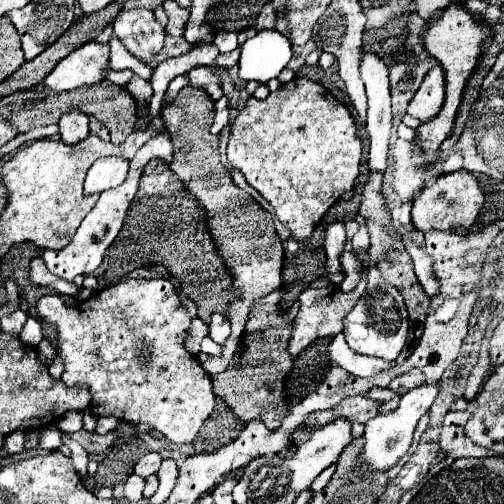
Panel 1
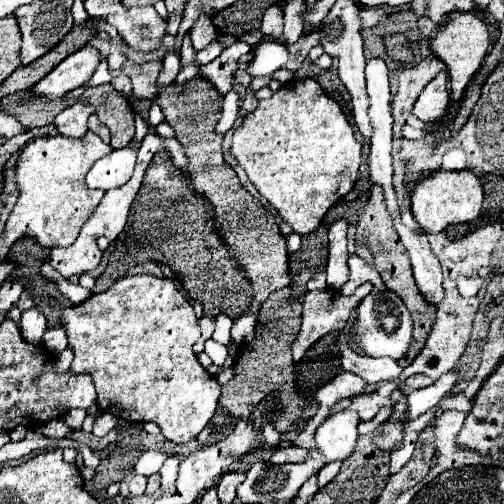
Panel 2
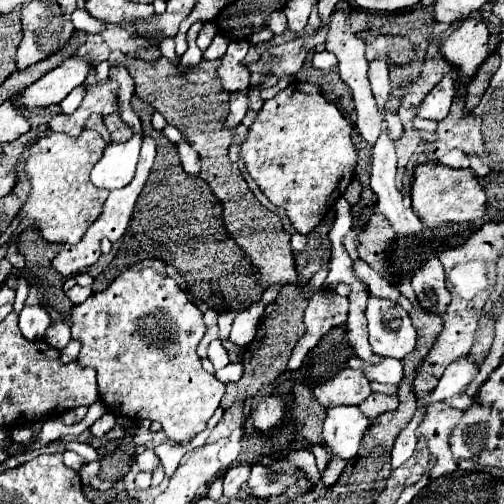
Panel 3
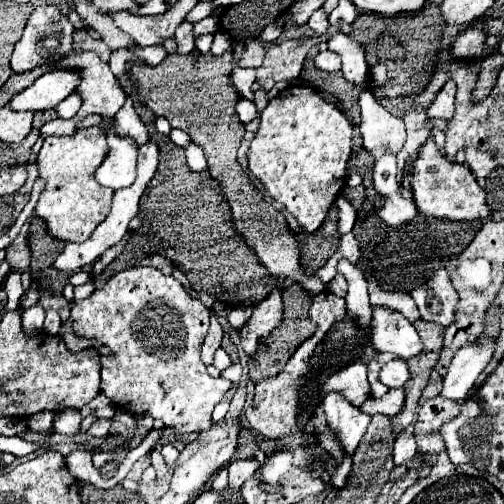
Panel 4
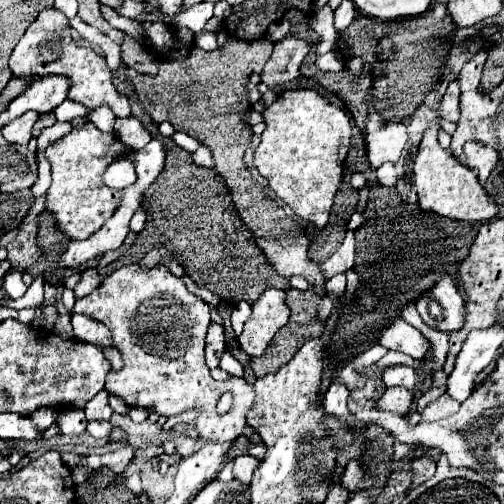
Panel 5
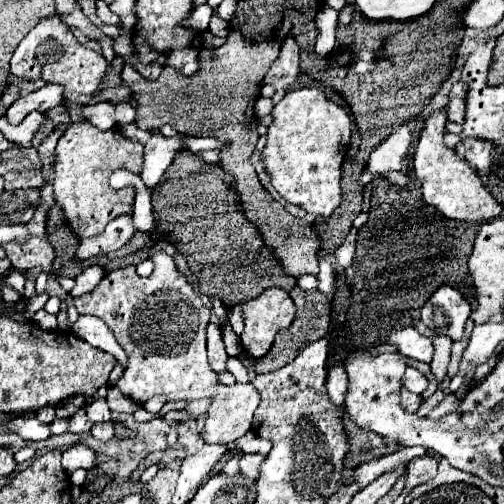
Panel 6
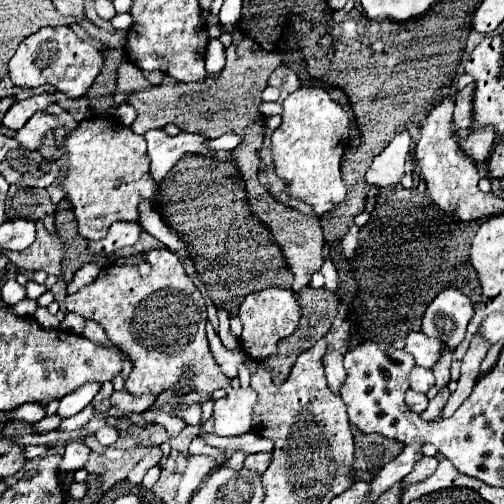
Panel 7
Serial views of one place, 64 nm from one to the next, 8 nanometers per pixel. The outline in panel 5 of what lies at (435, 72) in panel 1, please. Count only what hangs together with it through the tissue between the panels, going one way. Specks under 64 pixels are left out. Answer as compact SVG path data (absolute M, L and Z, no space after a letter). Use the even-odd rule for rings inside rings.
M450 82L448 84L448 90L442 98L442 102L438 104L438 110L436 114L444 120L450 120L450 122L458 122L460 118L460 110L458 110L458 96L460 96L460 88L456 82Z

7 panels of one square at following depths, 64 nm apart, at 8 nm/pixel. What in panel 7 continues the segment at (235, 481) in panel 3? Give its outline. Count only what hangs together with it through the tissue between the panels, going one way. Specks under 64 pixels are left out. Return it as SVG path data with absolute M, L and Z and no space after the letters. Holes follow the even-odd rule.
M270 452L250 454L250 456L246 456L246 460L244 460L244 468L252 470L252 472L256 472L256 474L262 474L262 472L264 472L264 468L268 466L268 460L270 460L270 458L272 458L272 456L270 456Z

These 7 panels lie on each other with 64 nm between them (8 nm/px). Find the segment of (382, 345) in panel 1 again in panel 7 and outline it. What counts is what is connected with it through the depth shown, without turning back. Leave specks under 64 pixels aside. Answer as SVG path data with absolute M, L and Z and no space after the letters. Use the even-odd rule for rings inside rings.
M408 332L404 340L406 340L404 352L412 354L418 366L432 368L432 364L438 360L440 350L442 350L440 340L428 338L428 336L424 336L422 332Z

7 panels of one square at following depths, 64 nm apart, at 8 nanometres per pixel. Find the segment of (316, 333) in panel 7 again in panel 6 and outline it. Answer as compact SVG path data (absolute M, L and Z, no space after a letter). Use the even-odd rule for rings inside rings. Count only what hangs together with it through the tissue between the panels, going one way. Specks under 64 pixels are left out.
M292 288L290 290L290 298L292 302L296 304L296 318L294 322L290 324L290 328L286 330L280 330L276 334L276 340L270 348L270 352L258 360L254 360L254 370L256 374L266 374L266 372L274 372L274 370L280 370L284 364L288 364L296 354L300 354L310 342L314 340L320 340L328 334L328 328L330 328L330 302L328 298L318 292L318 290L310 290L310 292L304 292L300 288Z

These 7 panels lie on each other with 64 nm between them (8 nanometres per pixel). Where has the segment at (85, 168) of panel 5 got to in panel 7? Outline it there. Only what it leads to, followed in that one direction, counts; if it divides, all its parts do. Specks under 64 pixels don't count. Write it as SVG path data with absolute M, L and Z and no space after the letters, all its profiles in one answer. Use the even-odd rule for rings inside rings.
M92 116L82 120L64 140L62 146L68 154L66 158L66 170L60 178L60 188L64 190L64 198L70 202L70 210L78 222L78 234L88 240L100 240L106 236L106 230L116 220L136 220L138 218L138 202L142 198L156 202L156 188L158 184L150 180L148 176L148 156L146 156L146 140L144 136L138 136L132 132L132 128L116 124L112 118ZM122 180L122 184L116 188L114 182Z

